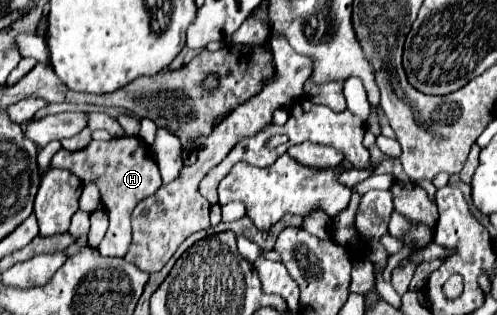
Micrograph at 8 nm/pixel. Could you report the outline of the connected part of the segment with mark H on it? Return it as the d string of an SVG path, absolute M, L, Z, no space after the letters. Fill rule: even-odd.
M128 136L112 138L106 142L92 140L86 148L76 150L76 152L70 152L64 148L58 150L52 156L48 168L66 168L74 172L84 184L98 186L100 196L102 196L102 206L108 212L108 220L110 220L108 232L104 240L100 242L98 250L102 252L102 256L126 256L130 248L130 240L132 240L130 212L136 208L140 200L152 196L162 184L158 164L152 158L146 142L140 138L128 138Z

